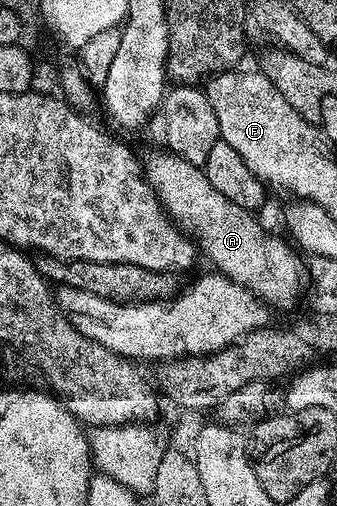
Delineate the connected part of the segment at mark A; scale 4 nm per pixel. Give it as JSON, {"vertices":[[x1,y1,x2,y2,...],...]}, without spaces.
{"vertices":[[163,152,150,154,148,162,143,162,142,172,173,222,185,233,194,235,202,249,204,244,209,259,216,264,213,266,225,277,251,289,271,306,292,305,299,297,301,300,306,289,305,258,300,258,301,254,282,238,267,233,260,226,255,212,238,207,226,199,226,195,214,191,201,166,190,163,177,153]]}

